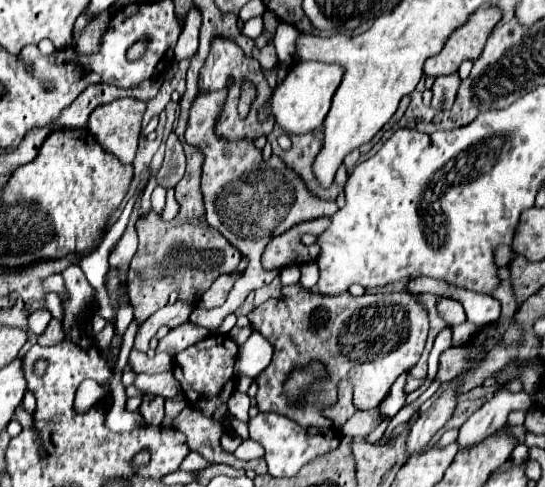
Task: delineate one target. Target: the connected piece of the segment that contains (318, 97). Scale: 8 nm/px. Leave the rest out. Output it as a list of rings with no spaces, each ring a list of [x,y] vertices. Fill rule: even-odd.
[[[299,63],[293,65],[283,79],[283,83],[273,87],[271,97],[267,99],[265,107],[259,107],[259,121],[263,123],[267,117],[271,117],[277,125],[285,129],[287,135],[305,135],[315,131],[323,125],[323,119],[329,111],[331,97],[335,89],[339,87],[343,77],[343,67],[339,65],[327,65],[327,63]]]

